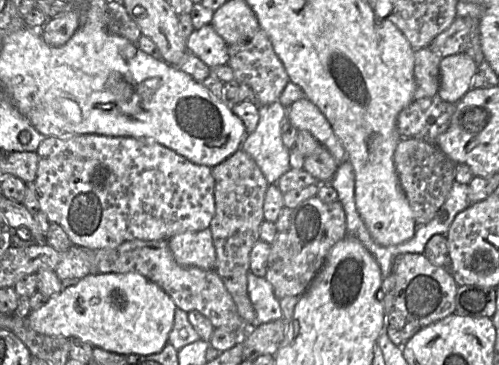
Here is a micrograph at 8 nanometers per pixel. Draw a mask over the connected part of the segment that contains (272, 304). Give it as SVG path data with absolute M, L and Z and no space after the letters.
M250 270L247 274L248 294L256 312L253 326L282 319L283 313L272 285L264 277L257 277Z

